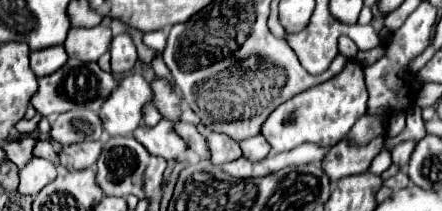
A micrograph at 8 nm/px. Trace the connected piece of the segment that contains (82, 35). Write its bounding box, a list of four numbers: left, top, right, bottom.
[63,23,111,61]

